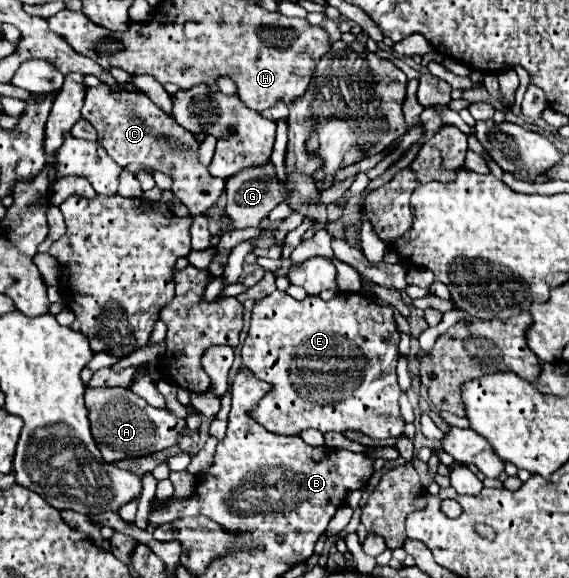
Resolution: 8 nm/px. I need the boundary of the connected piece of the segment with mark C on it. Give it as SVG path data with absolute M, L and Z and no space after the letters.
M105 84L87 88L83 118L95 126L99 136L97 142L101 142L101 146L115 162L119 162L119 166L139 162L151 166L153 170L165 170L163 174L173 180L171 192L189 208L191 214L205 214L217 202L225 180L209 174L209 168L199 162L195 136L181 128L173 116L165 114L157 104L153 104L145 92L127 92Z

